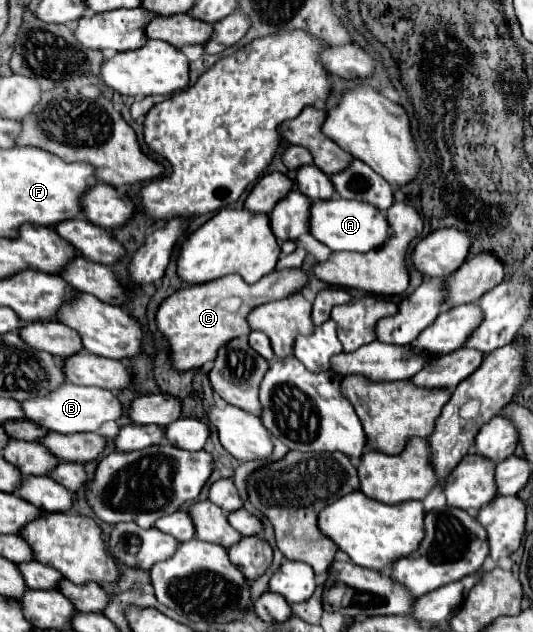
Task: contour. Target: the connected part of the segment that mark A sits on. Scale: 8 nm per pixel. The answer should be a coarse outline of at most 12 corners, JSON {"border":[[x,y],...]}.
{"border":[[315,200],[309,232],[327,248],[369,252],[387,220],[357,200]]}

